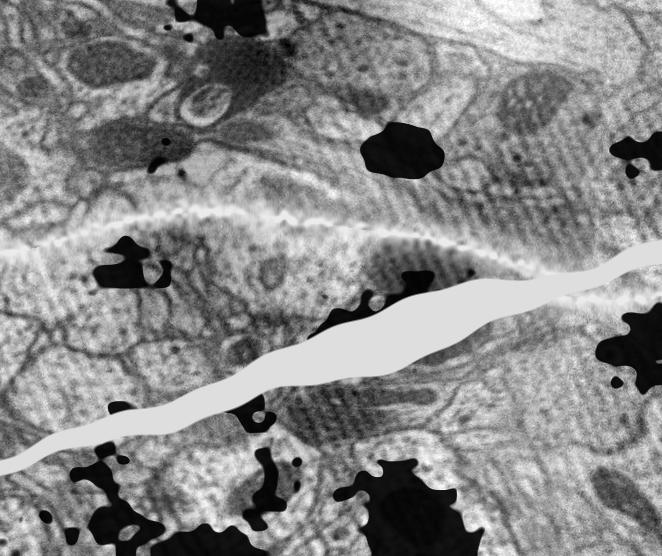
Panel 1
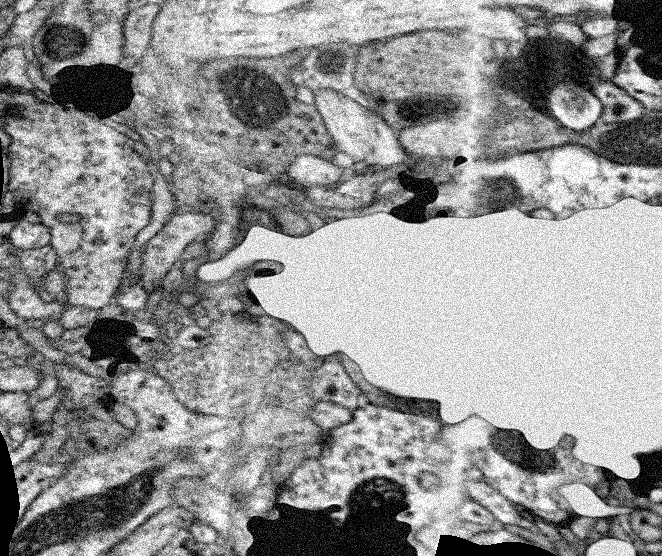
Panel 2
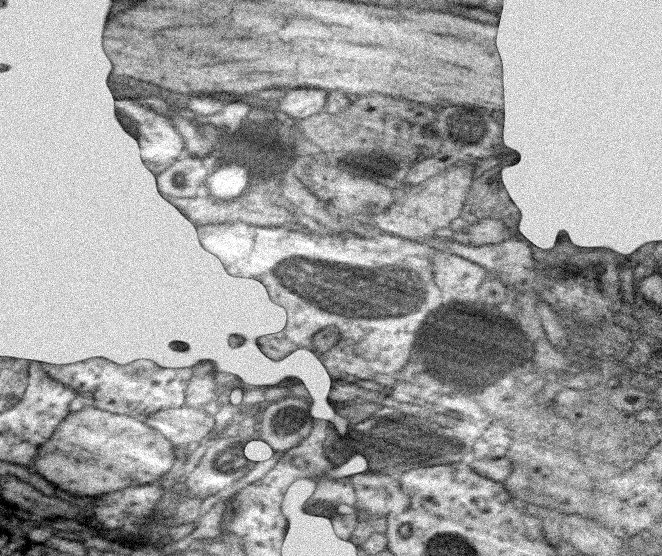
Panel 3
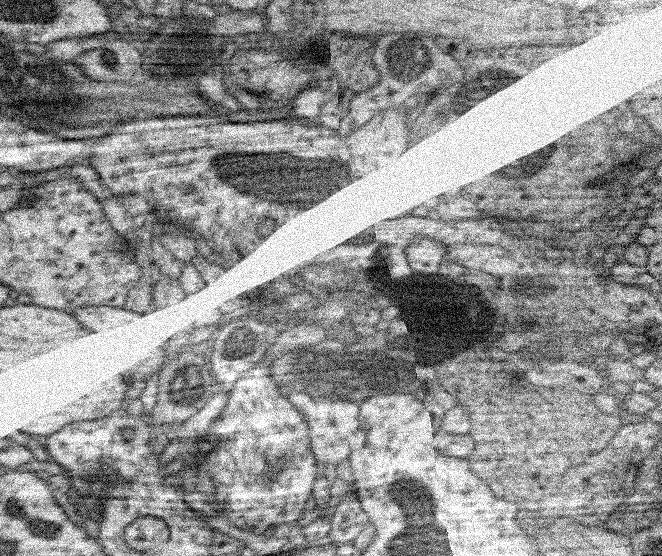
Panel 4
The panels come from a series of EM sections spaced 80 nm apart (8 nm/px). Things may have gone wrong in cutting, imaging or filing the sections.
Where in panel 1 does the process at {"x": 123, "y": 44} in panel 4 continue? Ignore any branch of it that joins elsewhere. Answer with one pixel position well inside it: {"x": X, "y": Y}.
{"x": 161, "y": 111}

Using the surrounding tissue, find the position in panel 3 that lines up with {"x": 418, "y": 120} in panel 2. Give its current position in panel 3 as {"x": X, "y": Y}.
{"x": 376, "y": 182}

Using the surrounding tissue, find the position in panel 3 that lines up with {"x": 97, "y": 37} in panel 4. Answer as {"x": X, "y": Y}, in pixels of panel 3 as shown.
{"x": 168, "y": 155}

